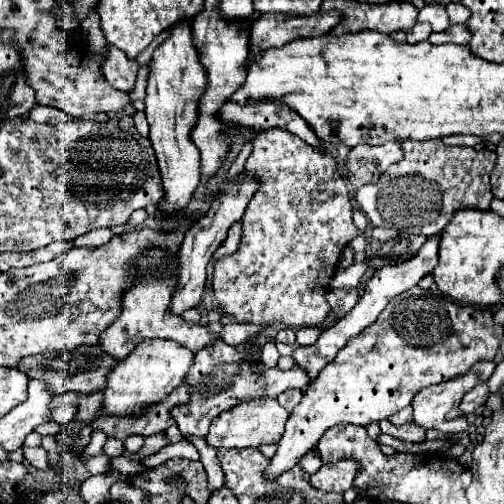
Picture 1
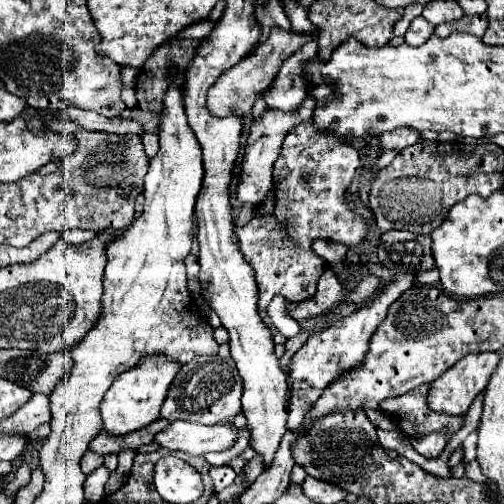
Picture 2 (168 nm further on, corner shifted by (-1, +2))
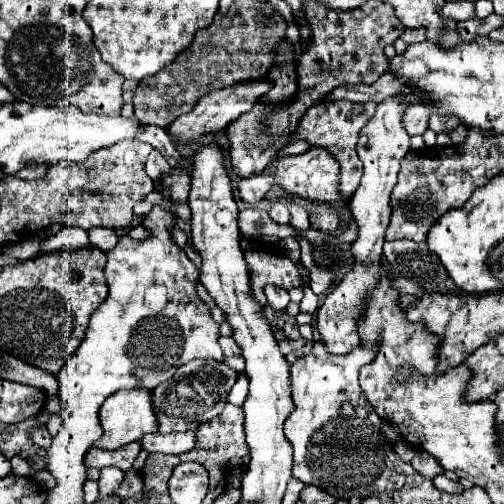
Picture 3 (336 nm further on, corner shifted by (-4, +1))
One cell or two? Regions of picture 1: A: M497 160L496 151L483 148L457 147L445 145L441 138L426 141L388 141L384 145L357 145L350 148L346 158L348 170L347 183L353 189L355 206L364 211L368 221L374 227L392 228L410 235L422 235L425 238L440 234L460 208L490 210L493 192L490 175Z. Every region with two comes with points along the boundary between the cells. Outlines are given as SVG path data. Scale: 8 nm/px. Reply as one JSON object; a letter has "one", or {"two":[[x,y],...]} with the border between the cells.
{"A":{"two":[[398,142],[403,152],[402,157],[390,164],[374,182],[363,184],[353,191]]}}

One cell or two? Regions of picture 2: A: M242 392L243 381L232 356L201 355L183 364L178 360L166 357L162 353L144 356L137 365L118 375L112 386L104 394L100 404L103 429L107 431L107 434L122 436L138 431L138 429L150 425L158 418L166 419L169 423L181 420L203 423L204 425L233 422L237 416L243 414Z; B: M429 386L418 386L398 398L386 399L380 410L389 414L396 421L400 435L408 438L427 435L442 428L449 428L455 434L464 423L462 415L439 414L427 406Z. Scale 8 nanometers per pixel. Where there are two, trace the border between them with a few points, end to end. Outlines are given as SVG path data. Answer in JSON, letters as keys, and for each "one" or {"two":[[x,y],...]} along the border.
{"A":{"two":[[182,364],[169,385],[159,410],[160,417]]},"B":"one"}

